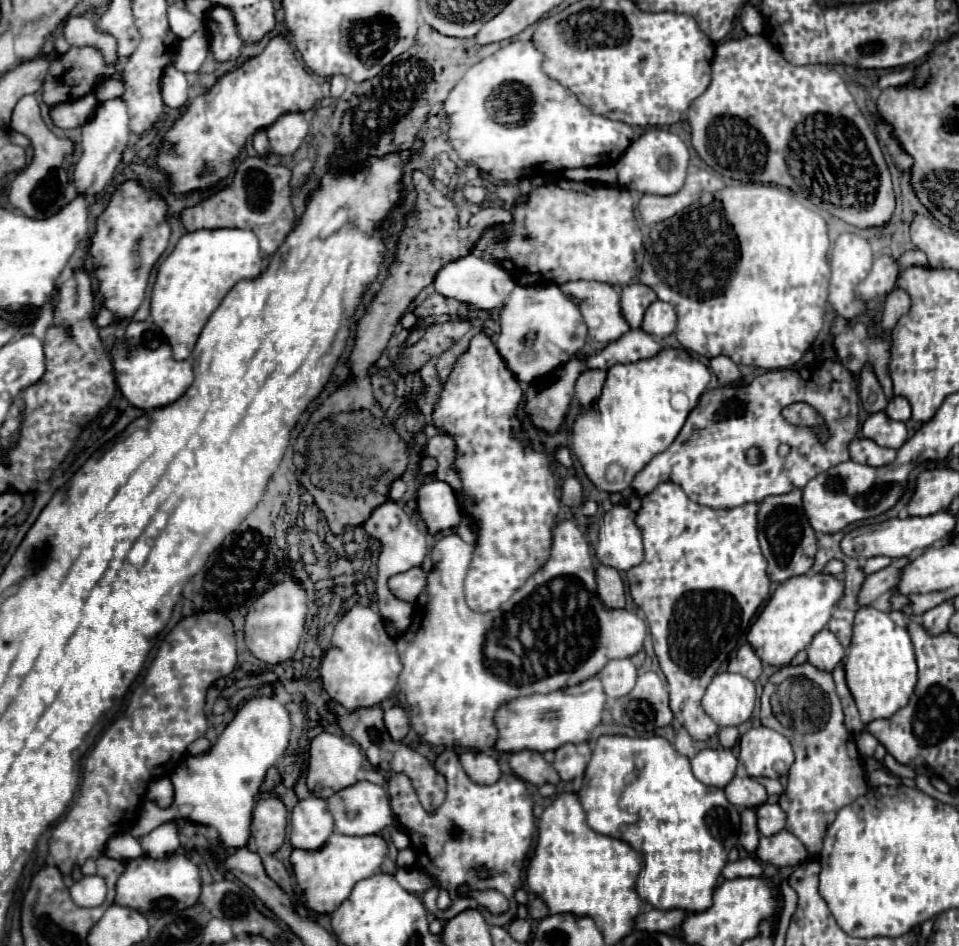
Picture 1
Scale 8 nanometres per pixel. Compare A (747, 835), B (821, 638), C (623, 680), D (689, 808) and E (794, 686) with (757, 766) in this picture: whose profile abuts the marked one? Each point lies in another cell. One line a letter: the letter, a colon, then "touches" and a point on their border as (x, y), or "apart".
A: apart
B: apart
C: apart
D: apart
E: touches (793, 754)

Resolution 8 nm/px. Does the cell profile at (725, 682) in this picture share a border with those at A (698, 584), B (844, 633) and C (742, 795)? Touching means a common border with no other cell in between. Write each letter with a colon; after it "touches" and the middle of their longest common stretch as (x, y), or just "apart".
A: touches (702, 699)
B: apart
C: apart

